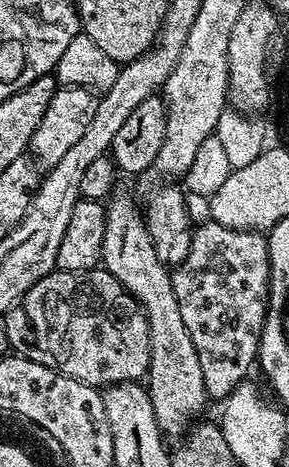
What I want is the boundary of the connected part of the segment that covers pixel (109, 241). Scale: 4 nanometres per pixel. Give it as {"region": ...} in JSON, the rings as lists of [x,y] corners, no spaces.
{"region":[[[115,189],[111,191],[105,203],[107,224],[105,225],[105,241],[103,242],[102,266],[114,279],[129,292],[143,307],[149,325],[149,345],[151,346],[151,366],[145,376],[147,392],[153,401],[153,413],[157,417],[157,425],[164,436],[182,436],[188,427],[209,403],[205,389],[205,377],[201,377],[201,361],[197,361],[197,349],[193,349],[193,337],[189,337],[189,329],[185,329],[185,321],[181,321],[181,305],[177,305],[177,293],[171,284],[172,272],[154,249],[150,239],[150,230],[141,207],[127,191]]]}

